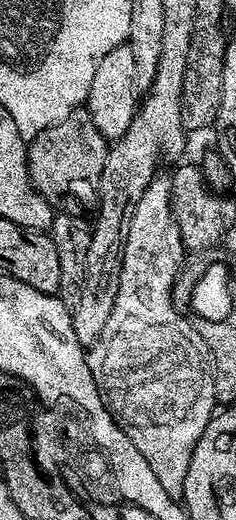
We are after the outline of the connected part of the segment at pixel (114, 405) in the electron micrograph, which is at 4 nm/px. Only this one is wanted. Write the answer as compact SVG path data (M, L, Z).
M164 176L155 177L151 184L147 184L147 192L139 196L139 204L135 204L135 216L131 216L115 308L111 316L107 316L103 332L87 354L89 367L105 407L123 428L131 444L143 452L147 464L151 464L155 476L159 476L159 484L163 484L170 498L176 499L185 493L187 468L191 468L195 444L199 444L199 436L203 436L219 406L211 351L196 325L192 321L188 322L173 307L173 277L185 258L185 250L187 246L183 241L183 226L173 214L172 181Z

